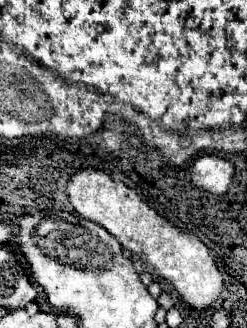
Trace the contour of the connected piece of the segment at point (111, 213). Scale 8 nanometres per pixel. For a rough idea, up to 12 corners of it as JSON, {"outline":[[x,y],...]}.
{"outline":[[81,168],[65,192],[189,306],[225,290],[209,248],[135,190]]}

